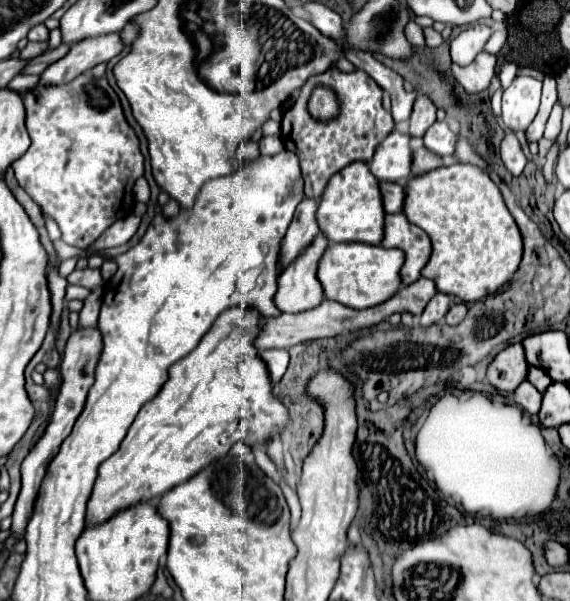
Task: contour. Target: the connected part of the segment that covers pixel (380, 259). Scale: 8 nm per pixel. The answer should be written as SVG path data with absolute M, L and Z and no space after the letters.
M331 244L323 254L317 270L317 278L323 284L325 298L341 302L349 308L371 308L377 306L401 286L401 264L405 254L399 248L383 248L373 244Z

